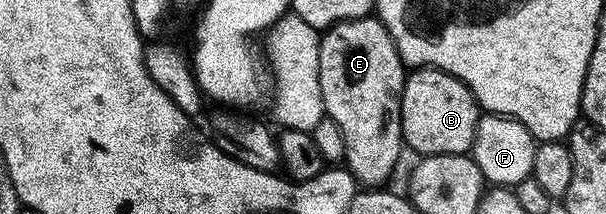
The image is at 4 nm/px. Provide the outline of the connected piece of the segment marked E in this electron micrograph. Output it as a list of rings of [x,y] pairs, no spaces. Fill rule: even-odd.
[[[369,18],[366,20],[351,20],[345,24],[338,24],[335,28],[327,29],[323,33],[320,42],[320,81],[322,82],[322,98],[324,99],[324,110],[327,119],[338,122],[342,130],[342,138],[346,138],[346,167],[361,185],[369,189],[376,190],[384,184],[396,172],[396,167],[400,164],[400,155],[406,152],[404,142],[404,131],[402,130],[402,98],[404,97],[404,87],[408,81],[409,73],[406,71],[406,65],[390,30],[384,25],[384,21],[379,18]]]

